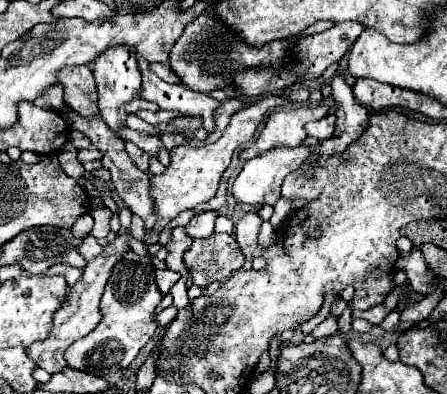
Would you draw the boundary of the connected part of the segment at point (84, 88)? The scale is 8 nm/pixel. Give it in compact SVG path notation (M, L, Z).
M77 65L73 69L61 69L61 85L65 89L65 103L81 115L97 115L97 91L95 79L89 67Z

